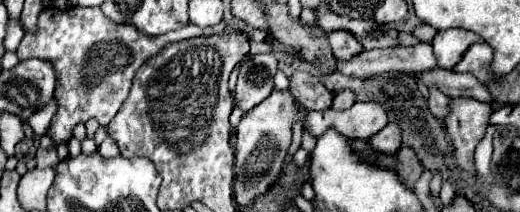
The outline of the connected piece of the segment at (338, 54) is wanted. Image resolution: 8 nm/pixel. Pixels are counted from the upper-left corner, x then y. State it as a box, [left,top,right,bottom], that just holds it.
[328,31,362,61]

